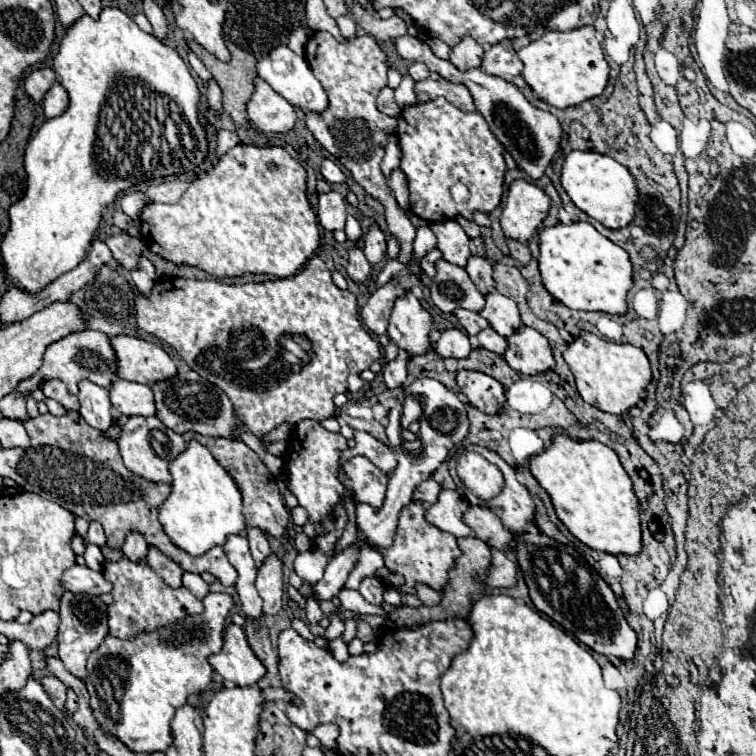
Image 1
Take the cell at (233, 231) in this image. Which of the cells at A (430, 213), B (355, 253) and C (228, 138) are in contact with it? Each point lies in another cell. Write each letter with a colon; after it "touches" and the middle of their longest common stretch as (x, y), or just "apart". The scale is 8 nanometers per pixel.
A: apart
B: apart
C: touches (225, 153)

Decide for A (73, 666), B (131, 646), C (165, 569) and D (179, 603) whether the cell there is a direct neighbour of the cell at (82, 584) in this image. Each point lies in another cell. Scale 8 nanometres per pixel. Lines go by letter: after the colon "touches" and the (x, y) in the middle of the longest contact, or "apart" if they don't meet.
A: touches (81, 594)
B: apart
C: apart
D: touches (106, 580)

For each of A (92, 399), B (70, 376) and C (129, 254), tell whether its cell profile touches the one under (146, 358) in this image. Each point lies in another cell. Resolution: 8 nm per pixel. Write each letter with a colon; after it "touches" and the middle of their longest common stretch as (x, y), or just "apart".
A: apart
B: touches (114, 358)
C: apart

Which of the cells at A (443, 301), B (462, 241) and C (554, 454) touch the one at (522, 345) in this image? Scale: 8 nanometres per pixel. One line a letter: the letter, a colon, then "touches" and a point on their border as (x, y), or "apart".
A: apart
B: apart
C: apart

